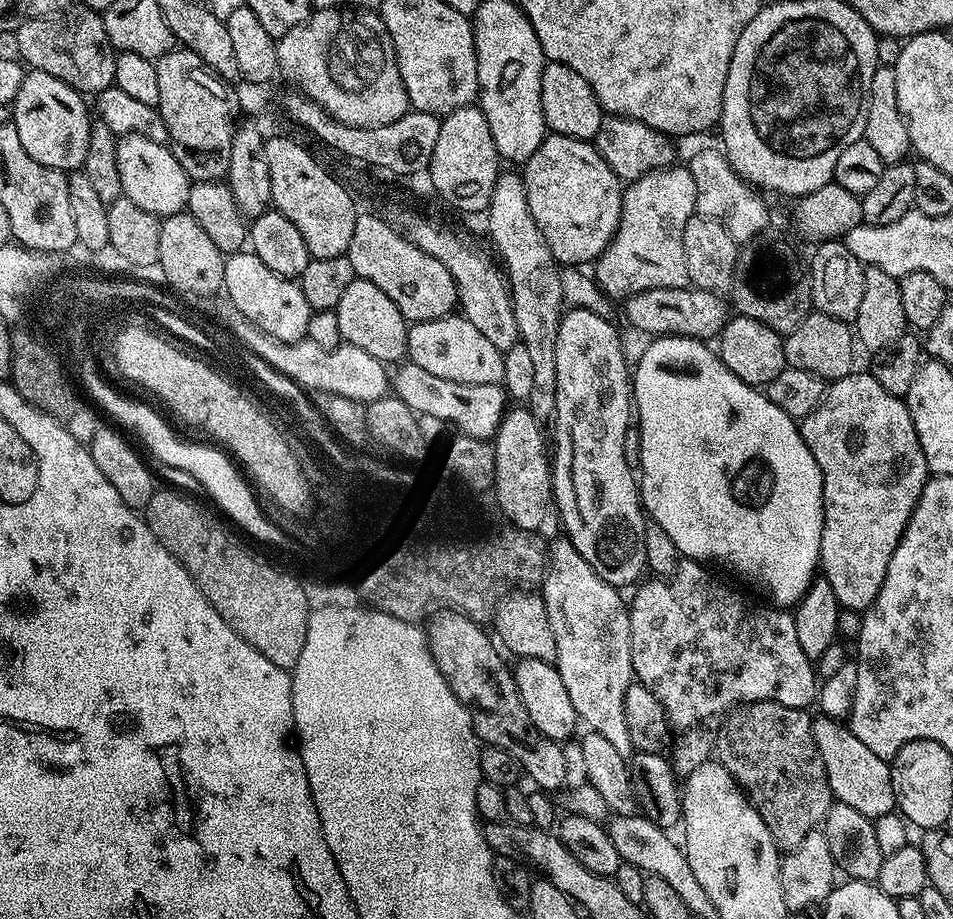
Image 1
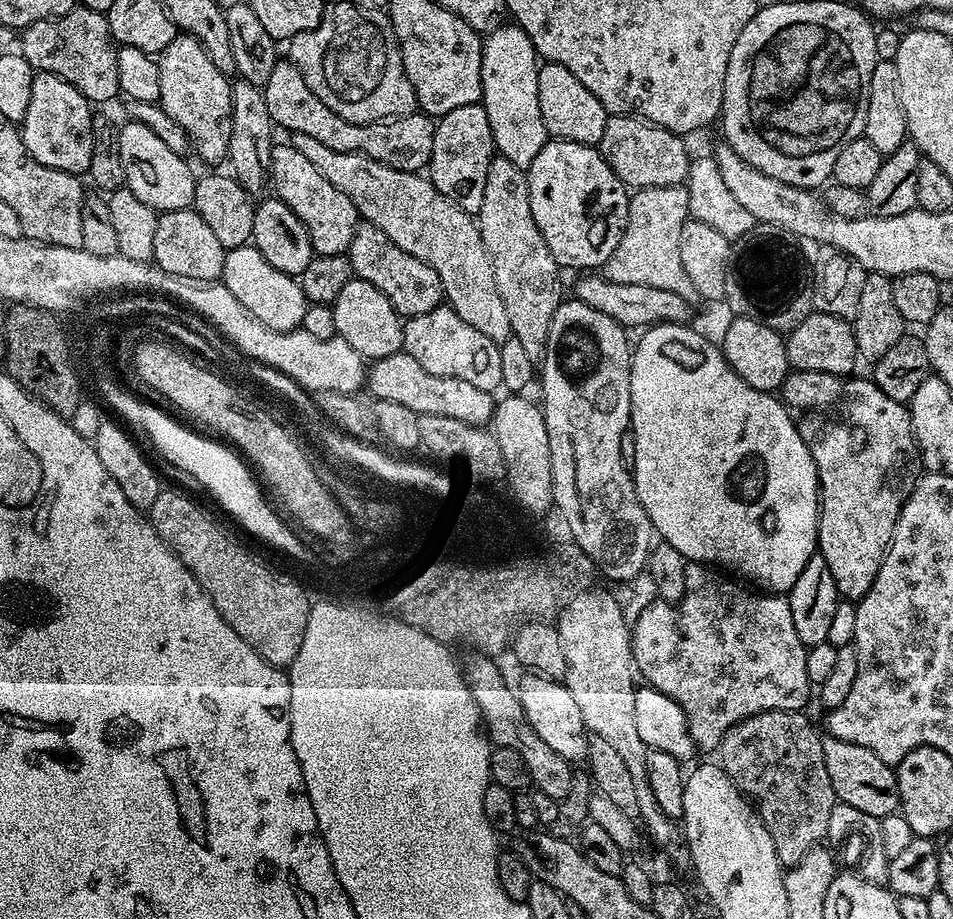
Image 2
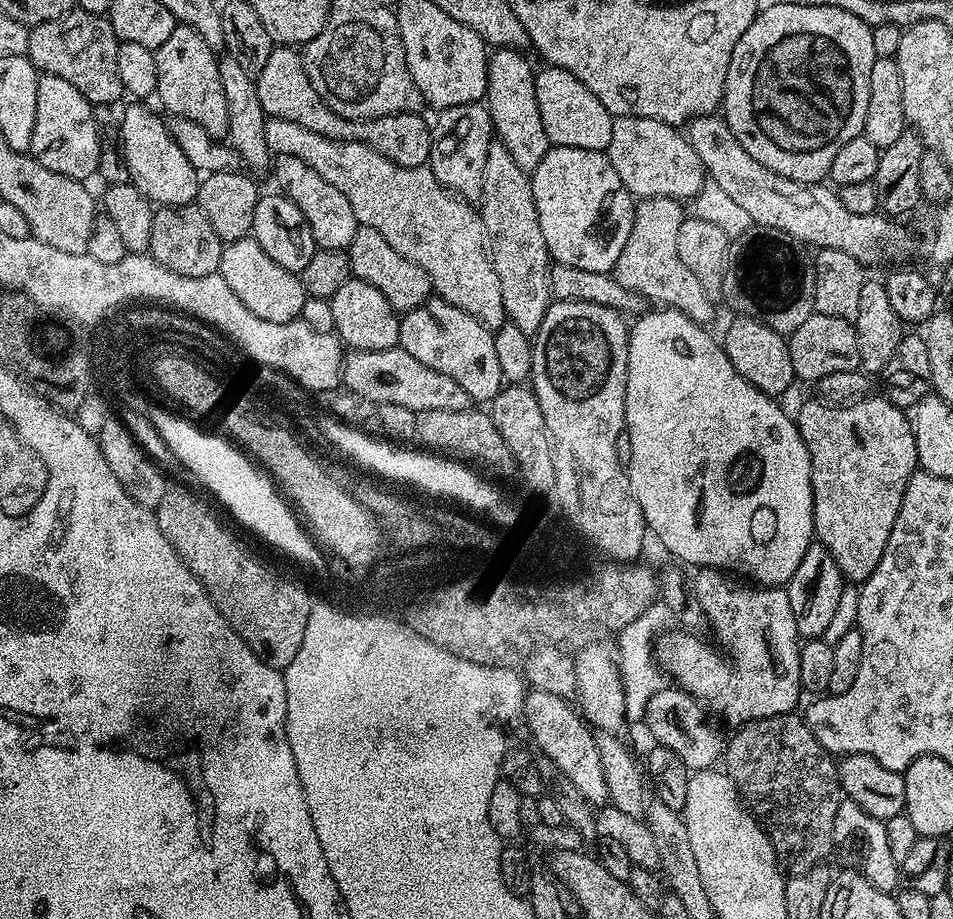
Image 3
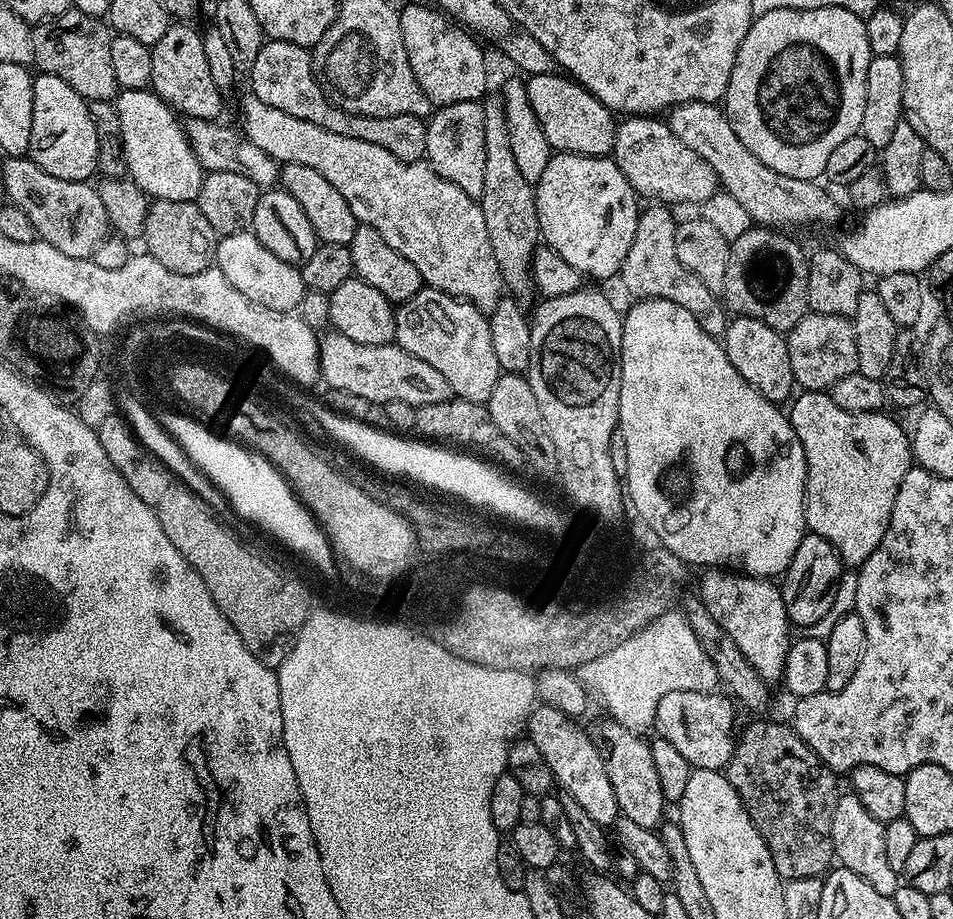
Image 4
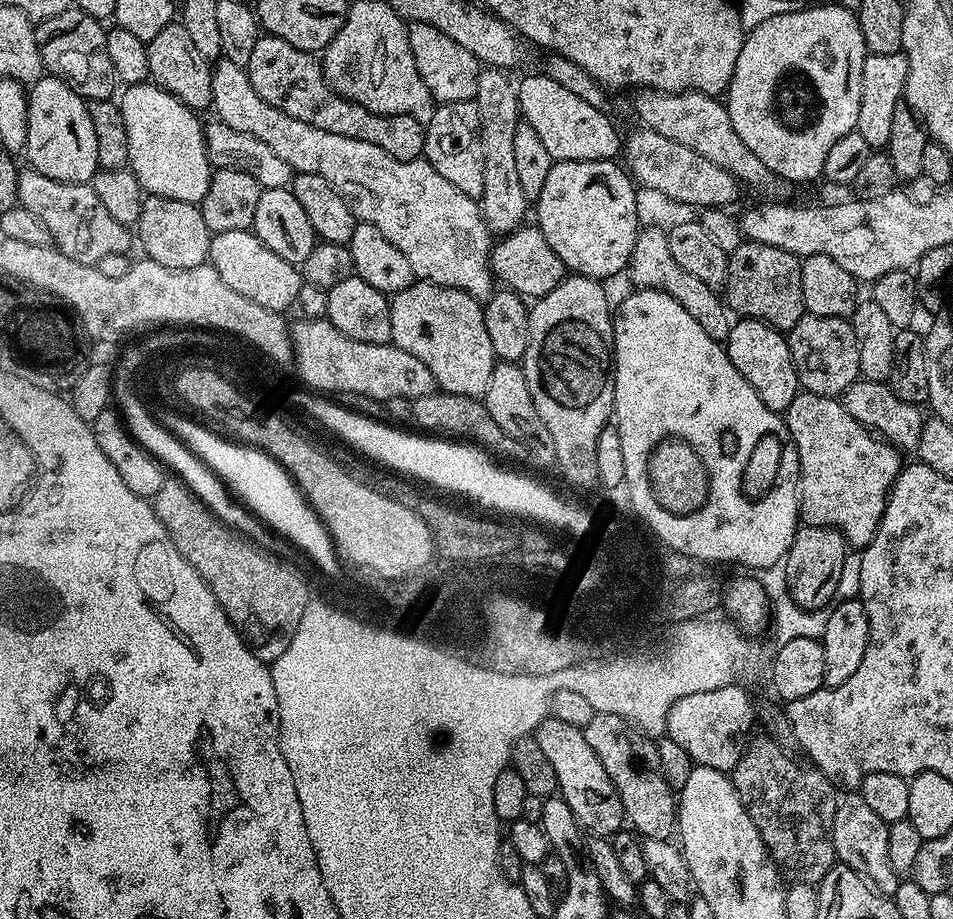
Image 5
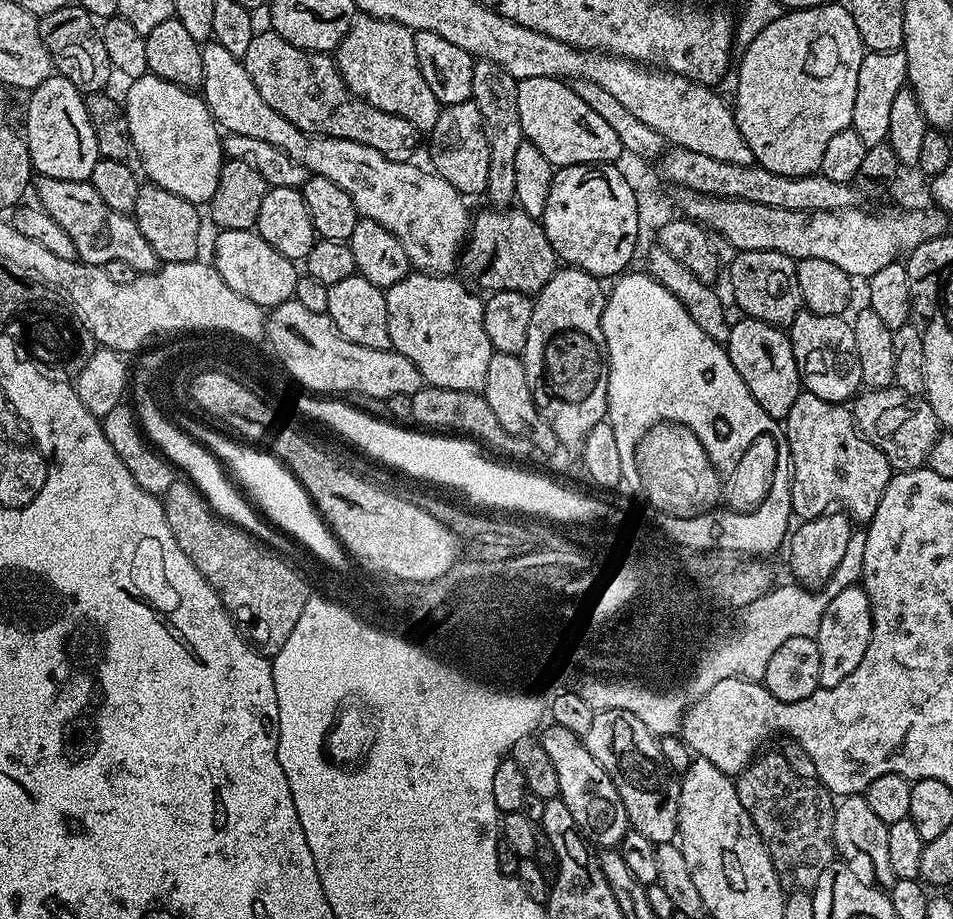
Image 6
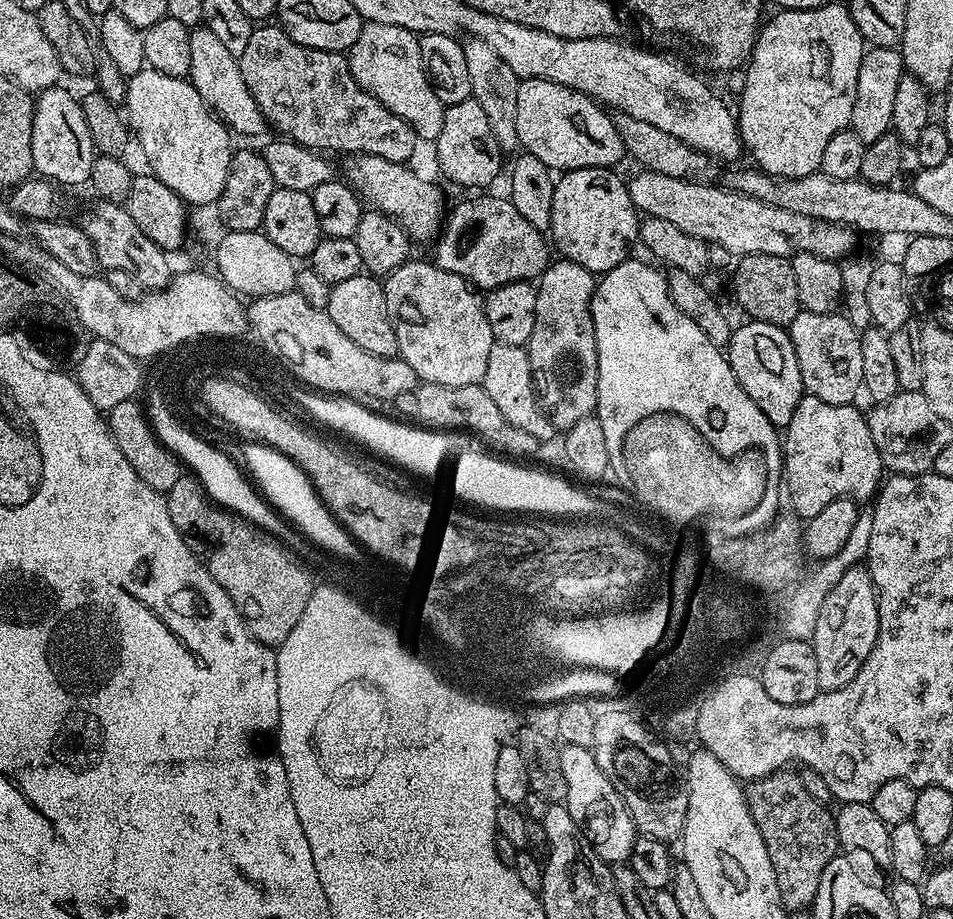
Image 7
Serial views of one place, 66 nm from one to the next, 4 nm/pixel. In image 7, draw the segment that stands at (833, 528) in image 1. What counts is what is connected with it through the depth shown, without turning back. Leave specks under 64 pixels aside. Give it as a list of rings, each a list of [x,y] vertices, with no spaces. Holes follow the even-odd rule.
[[[807,394],[798,402],[798,410],[794,410],[794,418],[790,418],[787,428],[783,429],[782,432],[782,480],[786,485],[787,499],[788,496],[792,499],[791,511],[795,513],[795,515],[801,518],[812,517],[818,514],[818,512],[822,510],[822,508],[830,501],[836,500],[840,497],[849,497],[856,502],[863,502],[862,500],[868,499],[868,501],[871,501],[873,497],[877,495],[886,469],[884,463],[882,462],[882,458],[880,457],[878,446],[874,446],[874,438],[868,429],[868,422],[865,413],[863,411],[860,413],[856,407],[857,405],[855,403],[831,404],[830,402],[822,402],[818,398],[814,398],[813,396],[809,396]]]

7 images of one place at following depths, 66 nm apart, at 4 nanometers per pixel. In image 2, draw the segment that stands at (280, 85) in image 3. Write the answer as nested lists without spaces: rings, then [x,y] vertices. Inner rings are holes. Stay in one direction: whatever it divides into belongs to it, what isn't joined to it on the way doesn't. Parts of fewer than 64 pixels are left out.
[[[287,58],[277,59],[274,70],[270,70],[270,78],[266,78],[262,86],[262,91],[273,125],[277,129],[285,128],[285,133],[297,132],[310,138],[318,138],[318,142],[322,142],[322,146],[330,146],[330,150],[360,152],[366,158],[374,158],[374,162],[382,162],[394,170],[423,173],[428,167],[430,154],[434,150],[436,120],[426,112],[417,110],[405,116],[398,116],[395,120],[379,120],[377,124],[352,124],[346,118],[334,114],[334,110],[330,110],[330,106],[326,106],[326,102],[322,102],[322,98],[318,98],[318,94],[314,94],[310,86],[306,86],[306,78],[302,78],[298,66],[294,66]]]

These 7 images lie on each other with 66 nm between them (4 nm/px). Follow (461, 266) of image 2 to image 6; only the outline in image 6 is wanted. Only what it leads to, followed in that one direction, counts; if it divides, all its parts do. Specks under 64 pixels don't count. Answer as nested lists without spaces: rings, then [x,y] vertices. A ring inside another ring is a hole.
[[[208,42],[201,47],[202,54],[202,99],[204,104],[210,110],[210,114],[216,119],[217,125],[225,133],[233,132],[234,134],[246,134],[246,138],[262,138],[262,142],[270,142],[270,146],[278,146],[278,150],[286,150],[286,154],[290,154],[290,158],[294,158],[296,162],[302,162],[306,166],[308,172],[314,176],[325,176],[330,178],[330,182],[342,186],[342,190],[346,190],[346,194],[350,194],[350,202],[354,202],[357,213],[365,220],[373,220],[378,222],[378,226],[386,226],[386,230],[390,230],[390,234],[394,234],[394,238],[398,238],[398,242],[402,242],[402,246],[406,250],[406,258],[409,265],[418,272],[431,272],[433,274],[448,274],[453,271],[452,267],[457,267],[458,261],[462,256],[462,249],[466,243],[466,237],[470,227],[470,211],[468,212],[469,201],[458,190],[454,190],[454,186],[450,186],[450,182],[446,182],[446,178],[436,175],[435,171],[429,170],[427,167],[419,168],[416,162],[403,164],[402,162],[394,162],[390,158],[386,158],[382,154],[378,154],[378,150],[370,150],[370,146],[362,146],[362,142],[350,142],[346,138],[330,138],[329,136],[311,136],[308,132],[298,130],[298,126],[294,126],[294,122],[290,122],[287,118],[282,118],[282,114],[278,114],[278,110],[270,110],[270,106],[266,106],[266,101],[262,99],[262,94],[258,94],[258,86],[254,86],[254,82],[250,82],[250,74],[246,74],[244,62],[241,57],[230,54],[230,50],[226,50],[226,46],[215,42]]]

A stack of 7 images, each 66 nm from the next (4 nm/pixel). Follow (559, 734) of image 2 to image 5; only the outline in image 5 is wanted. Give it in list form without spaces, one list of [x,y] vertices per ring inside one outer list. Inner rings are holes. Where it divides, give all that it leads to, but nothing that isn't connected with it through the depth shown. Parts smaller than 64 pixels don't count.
[[[549,718],[536,727],[534,735],[550,766],[554,766],[554,774],[558,774],[558,795],[574,810],[581,829],[596,838],[608,838],[621,831],[626,824],[622,798],[618,798],[618,790],[614,790],[614,782],[610,782],[602,762],[598,762],[598,754],[586,742],[584,729]]]

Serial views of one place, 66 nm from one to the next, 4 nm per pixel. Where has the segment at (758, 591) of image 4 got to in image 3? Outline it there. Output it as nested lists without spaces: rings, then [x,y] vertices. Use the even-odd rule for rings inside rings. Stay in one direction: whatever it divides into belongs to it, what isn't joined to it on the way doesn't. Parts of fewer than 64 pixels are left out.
[[[720,570],[709,571],[707,576],[708,580],[700,580],[697,584],[695,581],[694,596],[703,608],[710,628],[712,624],[713,634],[720,639],[720,644],[728,655],[728,661],[724,661],[722,653],[715,652],[708,644],[703,644],[699,640],[699,635],[689,634],[684,630],[672,633],[669,631],[663,637],[665,640],[661,639],[658,644],[658,664],[665,677],[675,687],[699,700],[713,717],[721,716],[726,723],[732,724],[731,726],[795,713],[796,703],[799,702],[800,696],[802,697],[798,678],[798,658],[802,639],[795,629],[794,615],[790,610],[790,601],[785,589],[780,586],[753,586]]]

